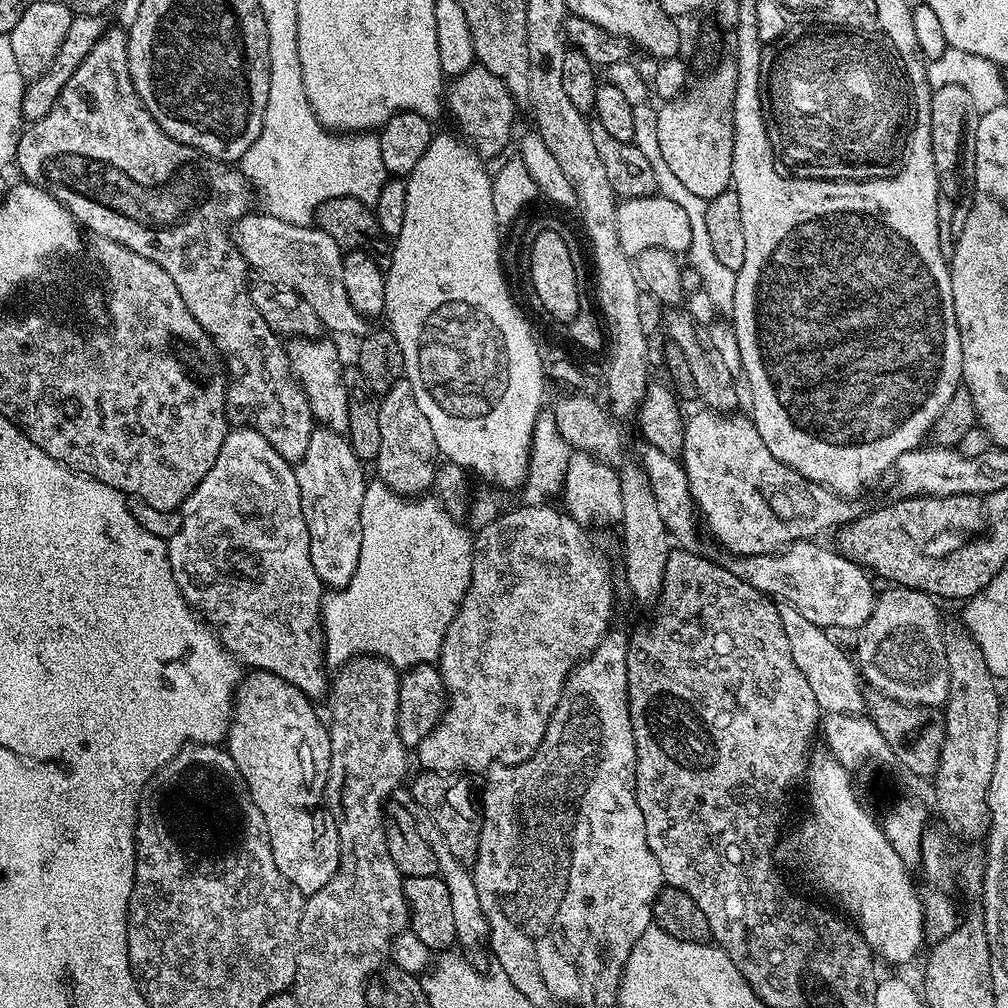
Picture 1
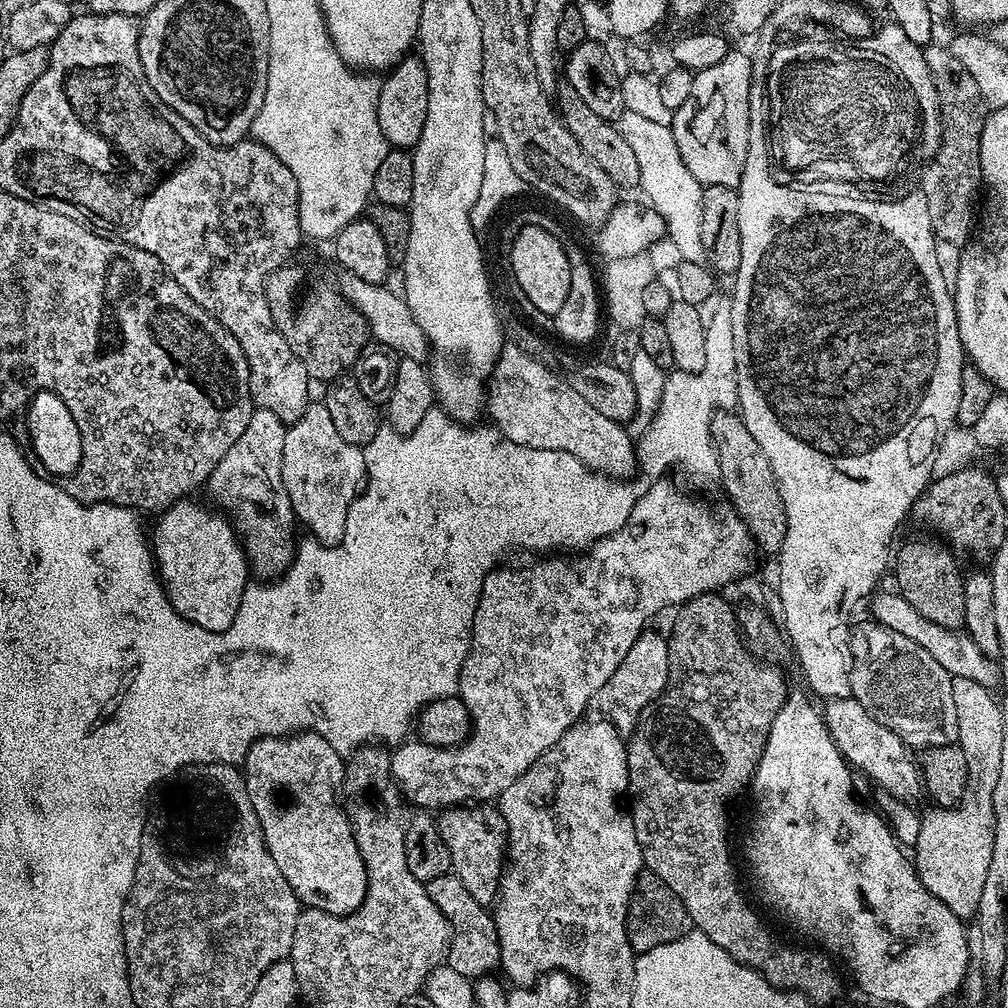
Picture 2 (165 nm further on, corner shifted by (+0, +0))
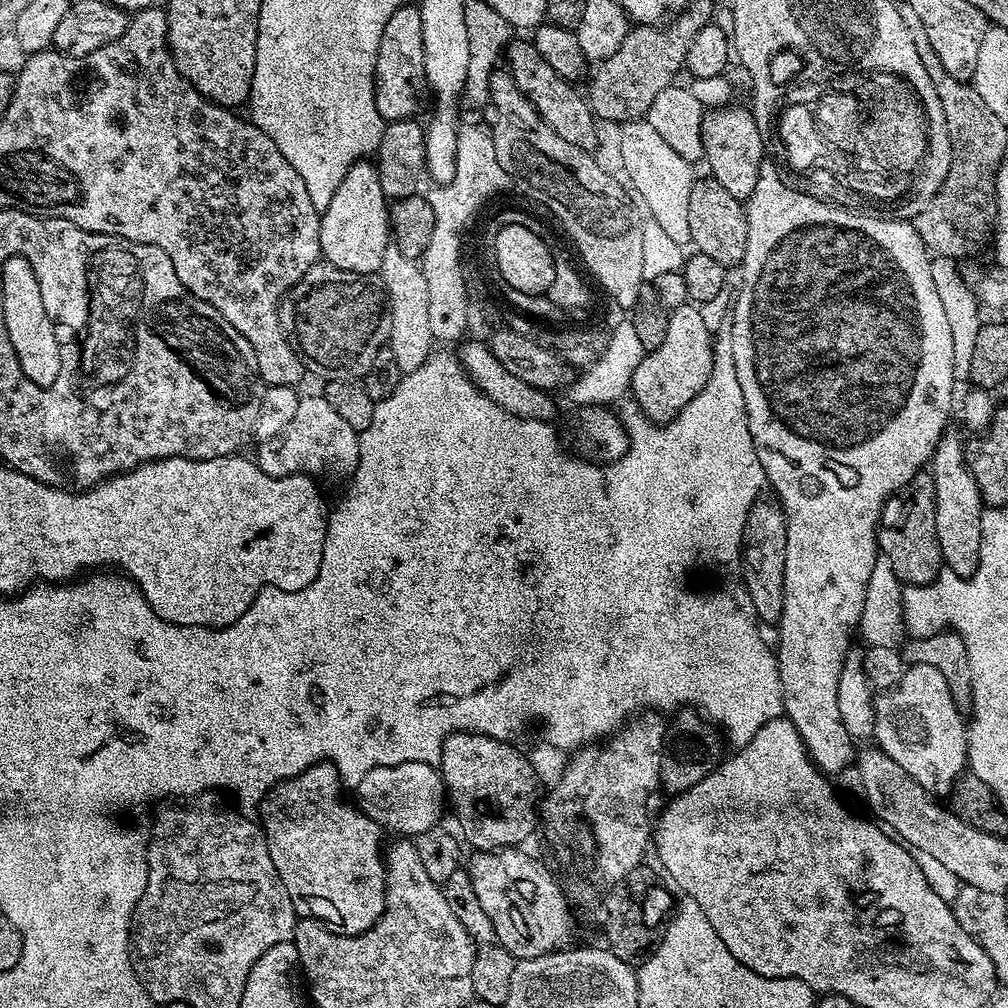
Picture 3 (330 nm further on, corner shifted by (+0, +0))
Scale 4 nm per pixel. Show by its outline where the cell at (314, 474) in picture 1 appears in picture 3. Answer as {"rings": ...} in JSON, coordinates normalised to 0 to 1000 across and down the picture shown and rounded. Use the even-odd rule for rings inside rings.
{"rings":[[[320,391],[299,392],[296,407],[292,410],[292,415],[288,415],[287,421],[276,431],[257,438],[253,442],[252,455],[255,462],[269,472],[301,470],[311,474],[345,474],[357,460],[356,432],[333,410],[331,403],[323,399]]]}

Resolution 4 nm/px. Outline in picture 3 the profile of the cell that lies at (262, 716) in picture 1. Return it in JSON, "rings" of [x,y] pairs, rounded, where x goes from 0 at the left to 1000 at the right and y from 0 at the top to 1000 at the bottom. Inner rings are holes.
{"rings":[[[318,756],[310,758],[295,770],[287,770],[284,774],[279,774],[273,778],[262,791],[256,803],[256,816],[262,822],[264,839],[268,843],[268,855],[272,855],[272,863],[276,863],[276,871],[280,871],[280,879],[284,879],[284,887],[288,887],[288,895],[292,899],[295,910],[308,913],[316,913],[325,924],[336,929],[354,929],[363,923],[367,923],[375,915],[375,911],[381,906],[381,849],[379,848],[379,837],[377,841],[377,828],[379,822],[376,817],[366,812],[363,807],[357,805],[352,797],[343,795],[337,791],[339,775],[335,764],[330,758]]]}

